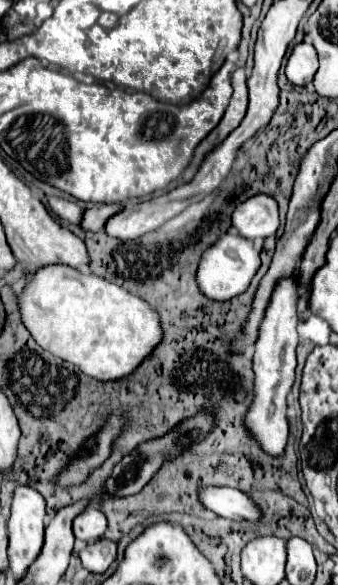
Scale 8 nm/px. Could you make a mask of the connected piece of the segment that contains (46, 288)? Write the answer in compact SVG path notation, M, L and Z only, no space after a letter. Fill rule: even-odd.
M67 265L39 269L19 295L21 319L33 339L99 381L131 375L161 343L157 311L123 287Z

